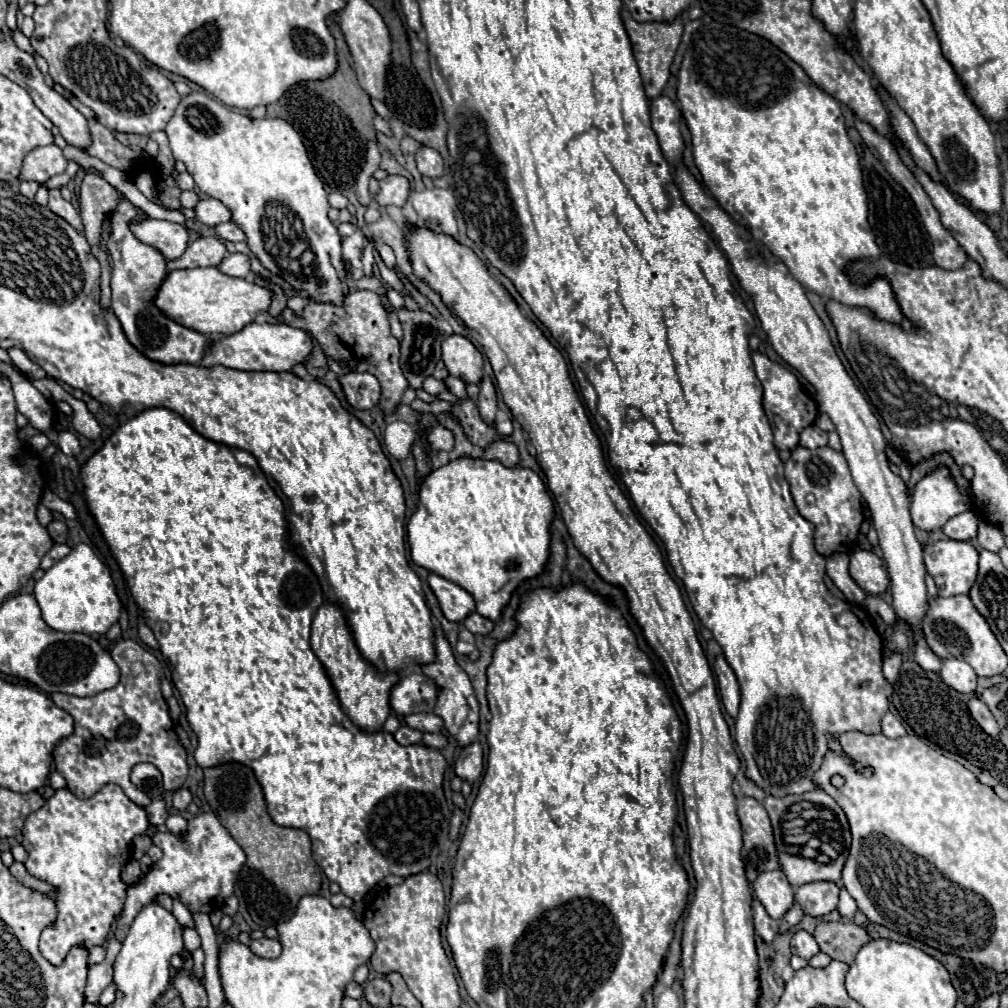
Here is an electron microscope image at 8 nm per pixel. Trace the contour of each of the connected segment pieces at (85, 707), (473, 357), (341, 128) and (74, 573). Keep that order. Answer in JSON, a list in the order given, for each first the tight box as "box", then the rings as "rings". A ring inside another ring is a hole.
[{"box":[52,640,188,808],"rings":[[[120,640],[110,650],[110,656],[120,668],[118,686],[94,694],[90,698],[68,696],[62,692],[52,694],[52,702],[64,708],[74,718],[74,732],[62,738],[54,748],[56,772],[68,782],[68,790],[78,798],[94,796],[104,784],[118,784],[124,794],[140,808],[150,804],[150,798],[134,788],[130,770],[138,762],[154,764],[166,782],[166,790],[178,790],[188,774],[186,750],[178,742],[166,700],[160,692],[162,666],[158,658],[132,640]]]},{"box":[442,334,484,384],"rings":[[[452,334],[444,340],[442,360],[450,376],[456,376],[466,384],[480,384],[484,376],[484,358],[478,348],[464,336]]]},{"box":[268,20,376,192],"rings":[[[328,20],[332,36],[336,40],[338,68],[332,76],[314,82],[300,82],[292,86],[278,102],[268,106],[268,118],[284,118],[292,124],[308,150],[308,156],[322,176],[322,180],[338,192],[346,192],[354,188],[356,176],[364,166],[366,144],[376,138],[376,130],[372,126],[374,108],[370,104],[368,94],[360,88],[356,80],[356,72],[352,68],[352,56],[344,42],[344,36],[334,20]]]},{"box":[34,544,122,634],"rings":[[[78,544],[72,552],[56,562],[34,586],[34,598],[42,610],[44,622],[58,632],[82,632],[82,634],[106,634],[112,624],[118,622],[122,603],[116,594],[110,570],[98,560],[90,546]]]}]

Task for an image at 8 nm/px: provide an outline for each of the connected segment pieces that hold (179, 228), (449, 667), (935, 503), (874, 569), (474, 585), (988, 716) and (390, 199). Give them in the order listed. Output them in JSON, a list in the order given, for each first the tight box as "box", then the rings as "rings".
[{"box":[130,218,188,260],"rings":[[[144,218],[138,222],[130,222],[130,230],[140,242],[154,246],[168,260],[182,256],[184,248],[188,248],[188,230],[182,224],[174,224],[168,220]]]},{"box":[422,630,478,746],"rings":[[[436,630],[436,662],[422,666],[422,672],[434,680],[438,686],[438,696],[436,696],[436,716],[444,720],[444,726],[448,730],[448,736],[456,740],[458,746],[468,746],[476,740],[478,736],[478,700],[474,696],[474,688],[470,684],[470,678],[466,672],[456,664],[454,654],[450,650],[450,644],[444,636],[442,630]]]},{"box":[912,468,970,532],"rings":[[[946,468],[922,478],[912,492],[912,522],[920,530],[934,532],[952,516],[970,510],[970,498],[960,494]]]},{"box":[850,550,890,596],"rings":[[[868,550],[850,552],[850,576],[866,594],[872,596],[882,594],[890,584],[884,562]]]},{"box":[408,456,554,620],"rings":[[[462,456],[462,458],[456,458],[436,470],[432,470],[428,476],[422,478],[422,484],[420,484],[420,492],[418,492],[418,504],[416,504],[416,510],[414,514],[410,516],[408,520],[408,544],[410,544],[410,556],[412,556],[412,562],[426,568],[428,572],[436,572],[438,576],[462,586],[472,598],[474,598],[474,604],[476,604],[476,612],[480,612],[482,616],[490,618],[490,620],[498,620],[500,618],[500,610],[508,604],[512,592],[516,590],[516,586],[536,574],[542,572],[546,560],[548,560],[548,552],[550,552],[550,522],[552,522],[552,516],[554,516],[554,506],[552,506],[552,500],[544,488],[544,482],[538,478],[538,474],[534,474],[530,468],[522,468],[522,466],[514,466],[514,468],[508,468],[504,466],[502,462],[498,460],[484,460],[484,458],[470,458],[470,456]]]},{"box":[968,696,1000,736],"rings":[[[974,696],[974,698],[968,702],[968,708],[970,708],[970,712],[972,712],[972,718],[980,724],[980,728],[984,728],[984,732],[988,732],[990,736],[998,736],[998,734],[1000,734],[1000,728],[998,728],[998,724],[996,724],[992,712],[988,710],[988,706],[986,706],[980,698]]]},{"box":[376,176,410,206],"rings":[[[386,176],[380,180],[380,192],[376,196],[376,202],[382,206],[394,204],[394,206],[404,206],[410,194],[410,182],[404,176]]]}]

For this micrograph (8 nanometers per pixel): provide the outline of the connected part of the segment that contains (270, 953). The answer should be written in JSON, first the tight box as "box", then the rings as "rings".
{"box":[250,938,282,958],"rings":[[[260,938],[260,940],[252,940],[250,942],[250,950],[260,956],[260,958],[276,958],[280,956],[282,948],[280,948],[280,942],[278,940],[272,940],[272,938]]]}

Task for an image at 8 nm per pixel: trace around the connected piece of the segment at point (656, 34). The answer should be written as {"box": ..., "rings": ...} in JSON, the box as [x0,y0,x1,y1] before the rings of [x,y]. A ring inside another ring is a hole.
{"box":[622,8,682,98],"rings":[[[624,8],[622,10],[622,20],[624,20],[624,28],[628,32],[628,38],[632,42],[632,50],[634,50],[634,58],[638,62],[642,80],[644,80],[644,88],[646,88],[646,96],[648,98],[656,98],[662,94],[664,84],[670,78],[670,66],[676,54],[676,48],[680,44],[682,38],[682,22],[680,18],[676,18],[672,24],[656,24],[656,22],[636,22],[630,12]]]}

